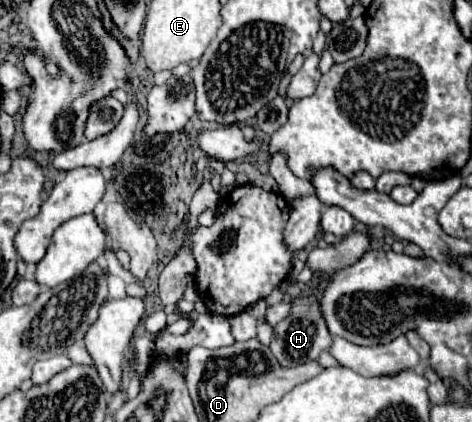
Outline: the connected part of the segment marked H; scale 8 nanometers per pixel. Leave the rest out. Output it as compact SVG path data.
M298 298L298 300L294 300L290 316L286 320L278 322L278 326L274 328L270 350L278 358L278 362L282 362L282 366L292 368L292 366L300 366L304 362L316 360L320 352L330 348L330 342L332 342L332 336L322 320L320 310L316 308L316 302L312 298L304 298L304 300Z

